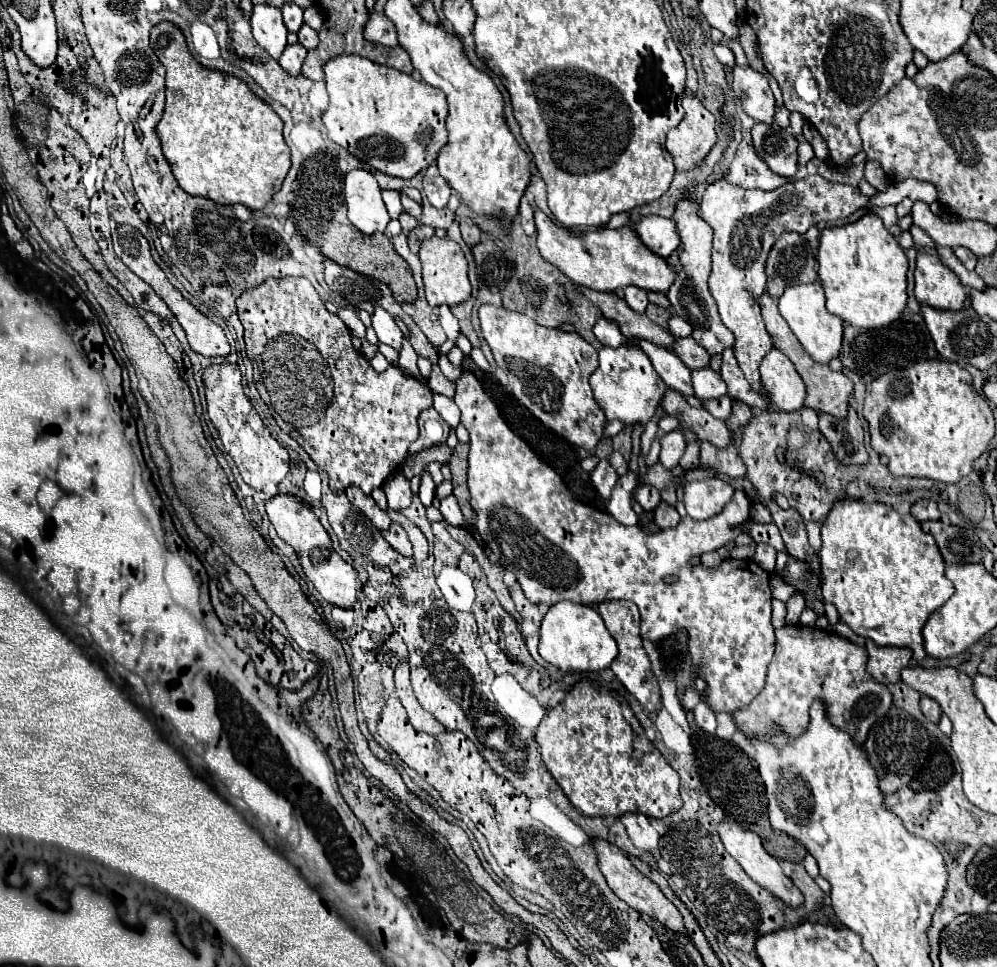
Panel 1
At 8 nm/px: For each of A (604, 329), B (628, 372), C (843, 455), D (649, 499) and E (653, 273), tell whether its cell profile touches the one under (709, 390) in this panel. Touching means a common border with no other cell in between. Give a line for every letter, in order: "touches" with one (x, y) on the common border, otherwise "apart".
A: apart
B: apart
C: apart
D: apart
E: apart

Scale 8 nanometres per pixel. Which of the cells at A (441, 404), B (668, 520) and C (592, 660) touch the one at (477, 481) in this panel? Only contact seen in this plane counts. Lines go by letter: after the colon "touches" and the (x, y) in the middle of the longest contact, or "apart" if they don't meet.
A: touches (459, 409)
B: touches (671, 528)
C: touches (573, 602)

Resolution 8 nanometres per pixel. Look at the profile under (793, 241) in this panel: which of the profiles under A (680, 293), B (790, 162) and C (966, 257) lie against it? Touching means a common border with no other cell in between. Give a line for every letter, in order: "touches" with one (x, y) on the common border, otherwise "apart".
A: apart
B: apart
C: apart

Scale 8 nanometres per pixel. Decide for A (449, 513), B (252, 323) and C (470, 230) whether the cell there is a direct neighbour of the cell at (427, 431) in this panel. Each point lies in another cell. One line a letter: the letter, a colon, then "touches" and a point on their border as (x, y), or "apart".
A: apart
B: touches (417, 427)
C: apart

